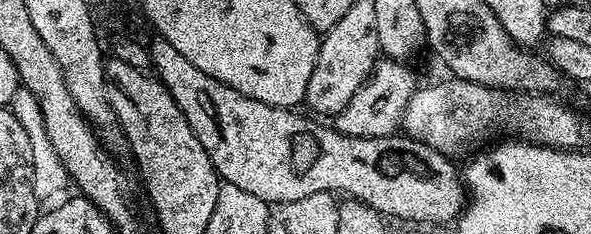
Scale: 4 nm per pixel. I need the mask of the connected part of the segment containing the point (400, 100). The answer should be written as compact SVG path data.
M383 58L378 61L371 76L357 89L349 102L333 116L333 127L346 136L381 138L394 136L400 131L403 111L411 95L415 93L417 81L410 63Z

